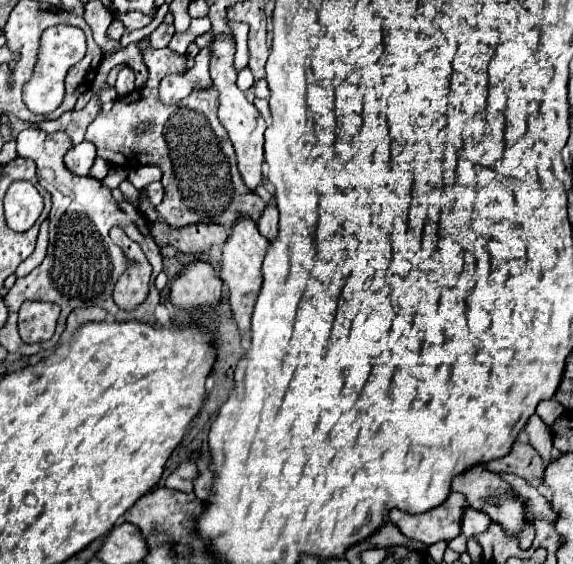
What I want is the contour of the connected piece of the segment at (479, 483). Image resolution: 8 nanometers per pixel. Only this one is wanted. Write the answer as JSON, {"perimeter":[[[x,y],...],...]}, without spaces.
{"perimeter":[[[472,466],[468,470],[464,470],[462,474],[458,474],[456,478],[452,478],[452,490],[454,492],[462,492],[468,500],[468,506],[486,512],[494,522],[498,522],[500,526],[506,526],[508,534],[514,534],[516,530],[522,534],[520,538],[520,548],[528,548],[534,540],[534,534],[530,530],[530,524],[522,518],[522,502],[518,500],[518,496],[510,490],[510,486],[506,486],[506,482],[502,482],[502,478],[498,478],[498,474],[482,468],[482,466]]]}

